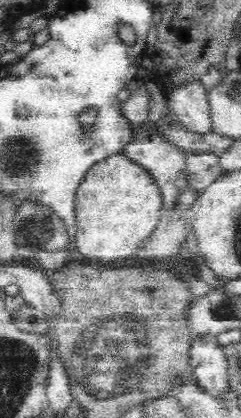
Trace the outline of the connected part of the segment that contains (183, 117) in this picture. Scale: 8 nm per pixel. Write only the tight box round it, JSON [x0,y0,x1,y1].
[164,82,213,135]

